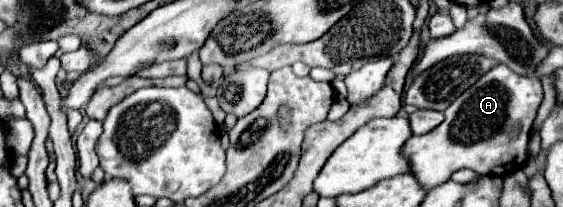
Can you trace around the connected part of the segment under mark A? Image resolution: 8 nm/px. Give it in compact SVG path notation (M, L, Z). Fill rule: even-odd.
M507 65L493 67L475 85L445 109L445 121L433 131L411 137L405 143L403 153L411 159L411 173L425 187L445 183L451 173L467 167L479 175L505 175L527 161L527 143L537 109L543 101L541 81L537 77L523 77L511 71ZM515 125L521 125L517 137L511 137Z

